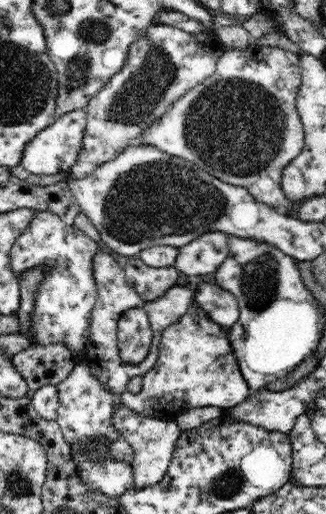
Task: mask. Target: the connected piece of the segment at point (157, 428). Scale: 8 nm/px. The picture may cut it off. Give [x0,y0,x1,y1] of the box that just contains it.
[111,404,182,488]

